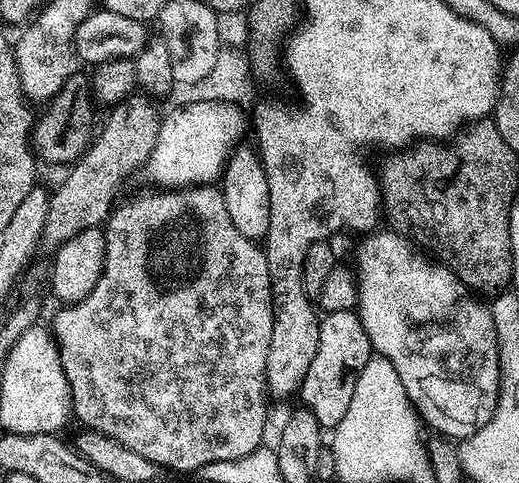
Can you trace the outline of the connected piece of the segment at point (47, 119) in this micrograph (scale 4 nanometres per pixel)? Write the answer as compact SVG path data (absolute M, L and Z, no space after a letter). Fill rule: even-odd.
M84 73L72 74L63 84L60 92L49 99L45 110L36 115L31 129L31 150L38 159L45 162L65 162L72 164L84 154L94 133L93 112L91 110L91 92L87 87ZM90 133L90 134L89 134Z

